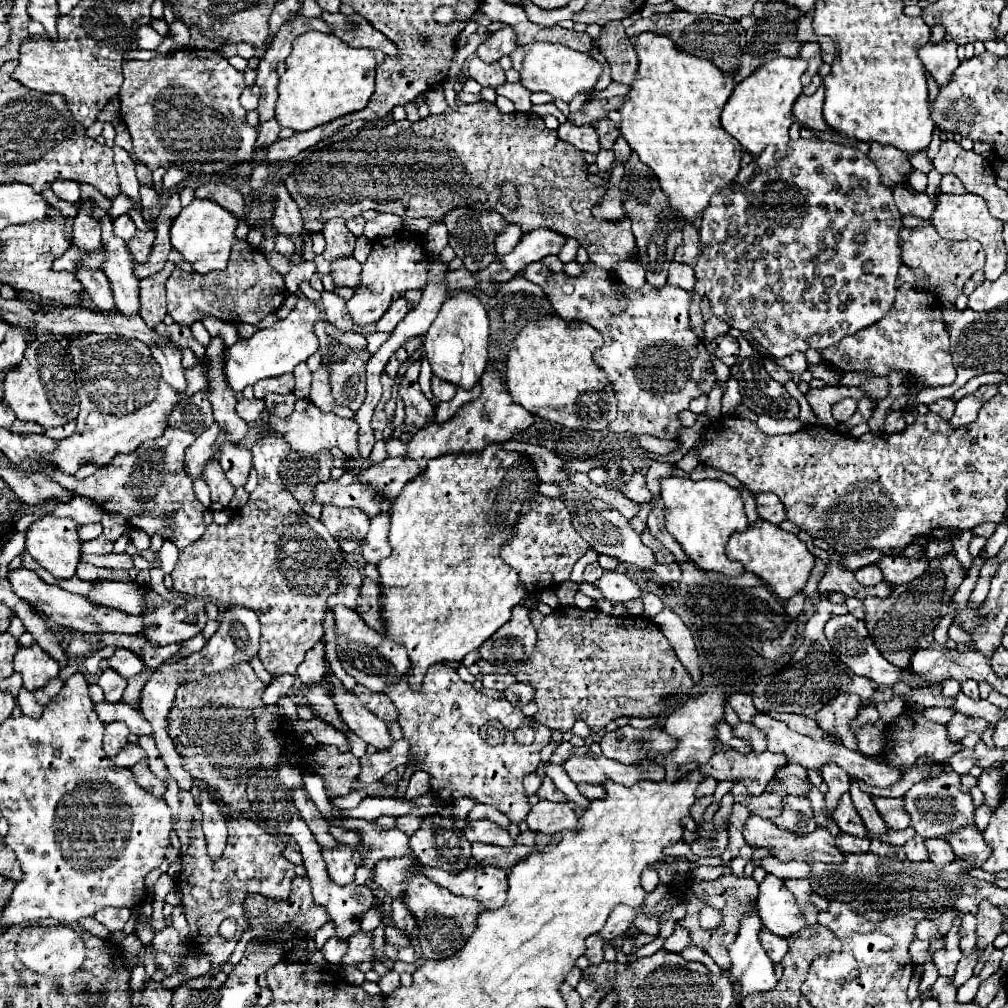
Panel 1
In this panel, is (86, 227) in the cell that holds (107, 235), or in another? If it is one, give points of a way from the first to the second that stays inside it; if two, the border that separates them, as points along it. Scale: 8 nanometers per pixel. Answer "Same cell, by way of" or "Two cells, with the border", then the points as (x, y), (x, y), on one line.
Two cells, with the border (90, 204), (90, 214), (95, 219), (101, 221), (102, 223), (102, 248)

